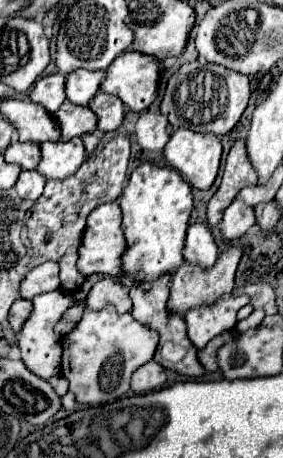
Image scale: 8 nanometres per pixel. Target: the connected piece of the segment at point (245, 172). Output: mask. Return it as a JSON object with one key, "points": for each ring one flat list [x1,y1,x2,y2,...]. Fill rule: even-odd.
{"points":[[239,139,239,141,233,143,233,147,227,155,221,187,217,189,217,193,211,197,211,201,207,205,207,223,209,223,209,227,215,227,221,221,223,211,237,197,241,187,253,185,253,183,257,183,257,173,255,173,251,161,249,161,245,139]]}

